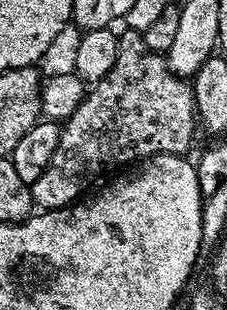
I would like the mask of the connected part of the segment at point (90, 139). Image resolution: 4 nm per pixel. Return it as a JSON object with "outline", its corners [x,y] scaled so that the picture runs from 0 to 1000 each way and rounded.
{"outline":[[[568,94],[542,103],[520,113],[511,200],[493,223],[476,223],[467,245],[374,297],[348,345],[269,400],[264,468],[247,468],[211,545],[194,545],[167,581],[132,594],[154,671],[238,681],[256,668],[300,668],[357,645],[392,619],[379,613],[498,539],[537,539],[551,526],[590,532],[678,500],[815,503],[819,484],[850,468],[855,419],[868,426],[881,410],[850,277],[806,245],[753,235],[727,187],[639,142],[630,103]]]}

